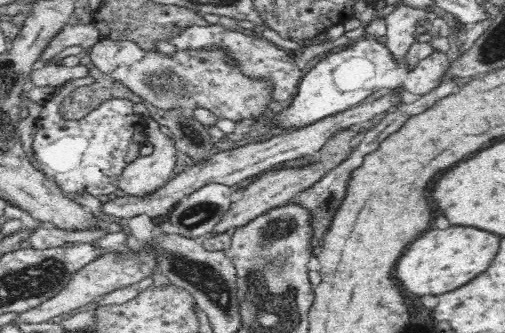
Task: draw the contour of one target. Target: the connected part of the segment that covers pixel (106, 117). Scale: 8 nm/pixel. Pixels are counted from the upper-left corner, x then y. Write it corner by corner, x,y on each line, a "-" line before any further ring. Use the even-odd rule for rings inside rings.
92,76
69,79
56,88
52,97
42,106
32,148
40,172
53,180
62,192
68,195
90,193
105,200
112,198
114,191
119,189
124,167
138,158
140,149
148,143
148,119
134,113
134,104
130,100
118,98
104,101
79,121
63,119
59,113
63,99
76,87
89,86
93,82

